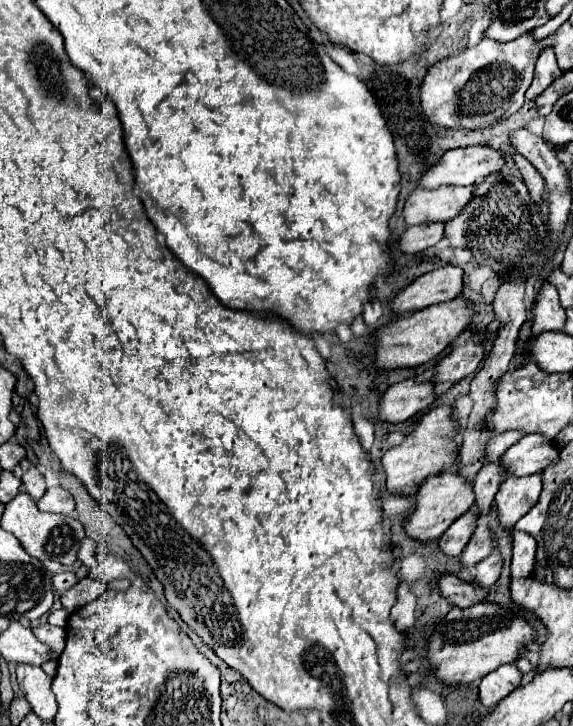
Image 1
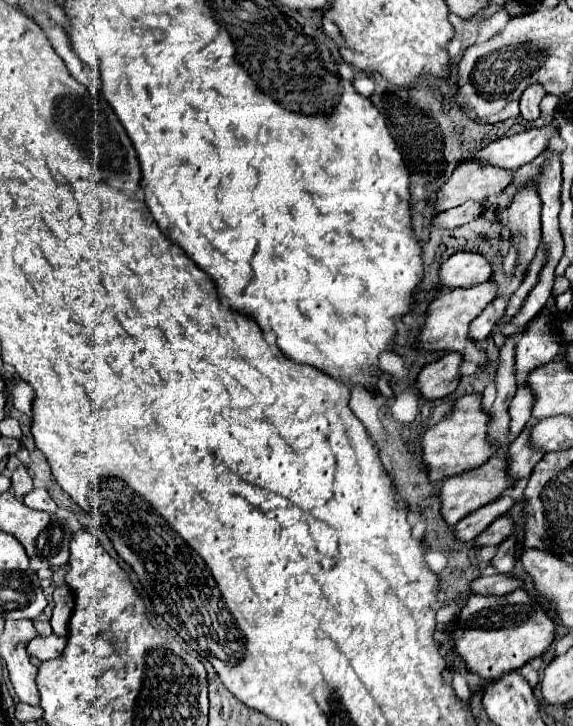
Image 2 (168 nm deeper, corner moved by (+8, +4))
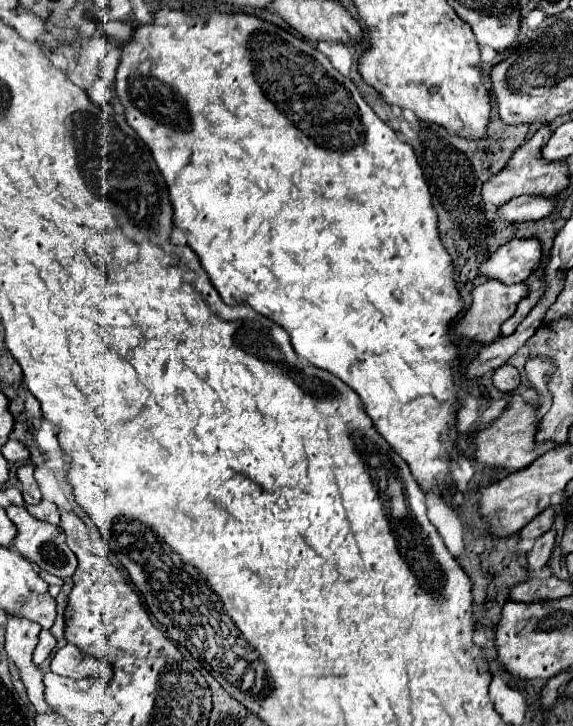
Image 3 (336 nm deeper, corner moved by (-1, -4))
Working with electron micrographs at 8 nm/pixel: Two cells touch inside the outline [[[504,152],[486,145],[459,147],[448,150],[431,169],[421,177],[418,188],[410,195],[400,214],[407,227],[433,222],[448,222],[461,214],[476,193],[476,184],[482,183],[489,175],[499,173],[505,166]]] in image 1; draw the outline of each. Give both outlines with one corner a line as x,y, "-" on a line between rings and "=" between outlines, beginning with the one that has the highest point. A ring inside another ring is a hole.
486,145
448,150
421,177
418,187
435,189
442,185
471,186
482,183
505,166
504,152
=
442,185
435,189
414,190
400,214
407,227
433,222
448,222
461,214
476,193
476,185
467,187

